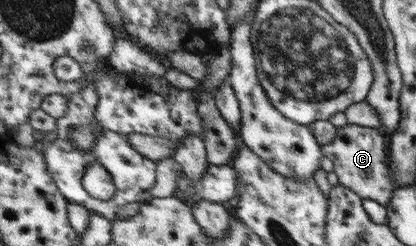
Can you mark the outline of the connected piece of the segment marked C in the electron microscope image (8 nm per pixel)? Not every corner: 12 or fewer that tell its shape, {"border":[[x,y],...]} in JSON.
{"border":[[337,127],[339,185],[386,207],[397,185],[376,128]]}

